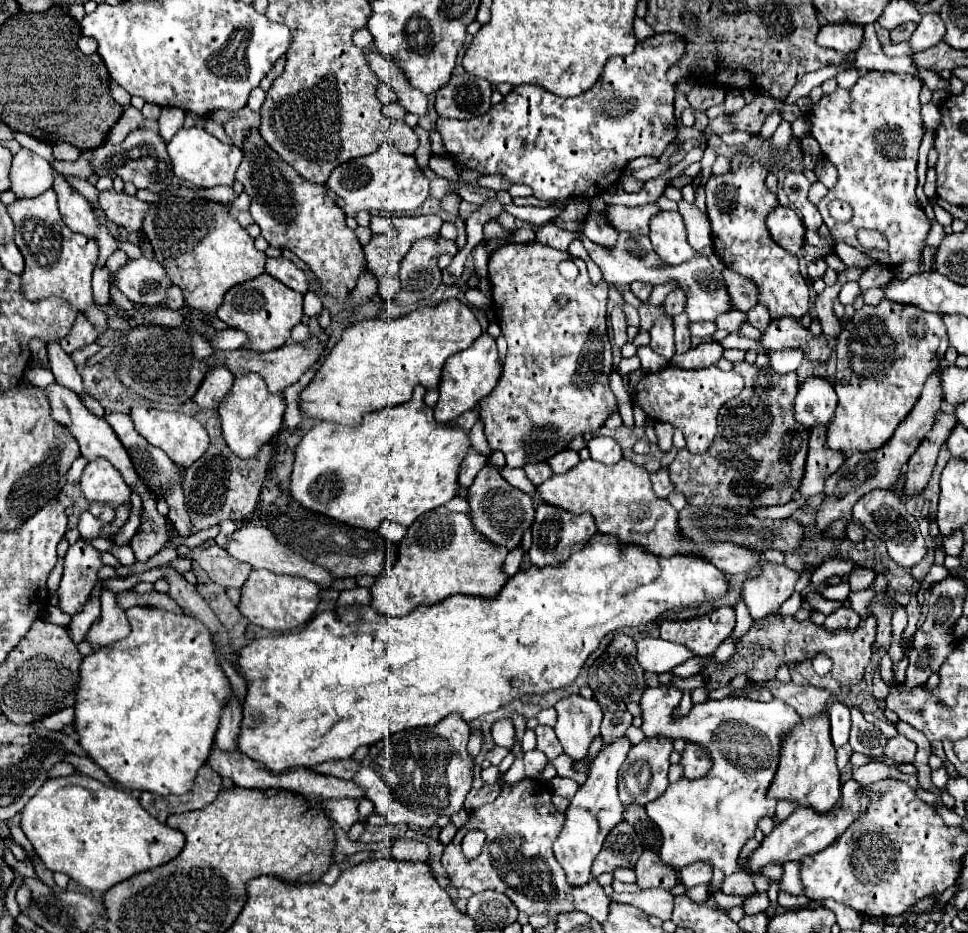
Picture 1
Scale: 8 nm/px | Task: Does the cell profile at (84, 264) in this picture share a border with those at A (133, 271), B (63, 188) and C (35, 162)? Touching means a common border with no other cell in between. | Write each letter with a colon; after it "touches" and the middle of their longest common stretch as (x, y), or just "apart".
A: apart
B: touches (64, 221)
C: touches (35, 196)

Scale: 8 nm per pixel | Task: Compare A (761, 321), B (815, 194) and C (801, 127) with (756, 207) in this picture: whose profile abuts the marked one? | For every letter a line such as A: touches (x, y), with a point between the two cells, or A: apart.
A: touches (766, 309)
B: apart
C: apart

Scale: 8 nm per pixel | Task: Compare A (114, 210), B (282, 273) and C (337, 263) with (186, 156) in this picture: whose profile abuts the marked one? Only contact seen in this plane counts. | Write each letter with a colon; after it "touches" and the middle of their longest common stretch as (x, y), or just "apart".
A: apart
B: apart
C: touches (240, 161)

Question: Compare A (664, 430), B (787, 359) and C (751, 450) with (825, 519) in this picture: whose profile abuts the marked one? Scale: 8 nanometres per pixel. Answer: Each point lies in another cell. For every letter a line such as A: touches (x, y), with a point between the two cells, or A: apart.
A: apart
B: apart
C: apart

